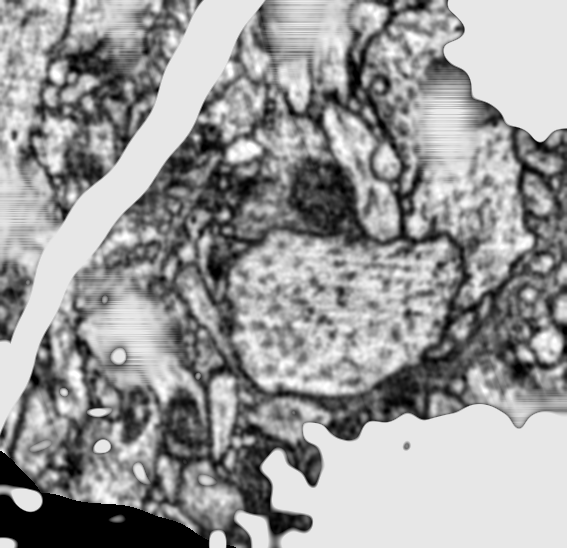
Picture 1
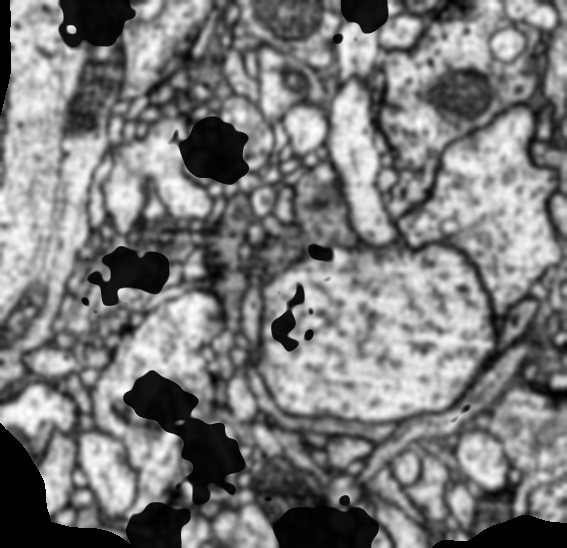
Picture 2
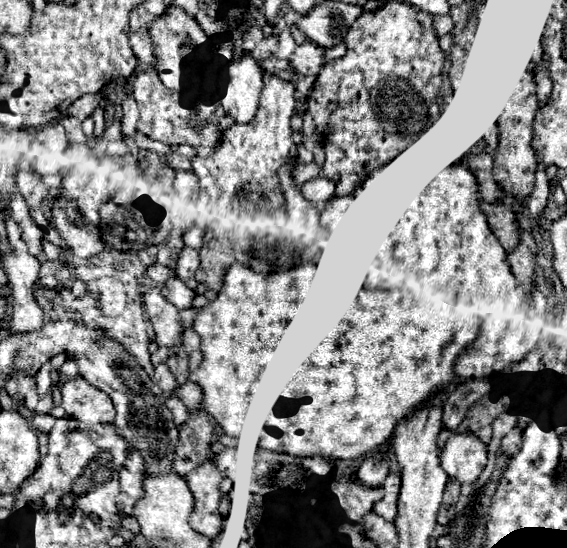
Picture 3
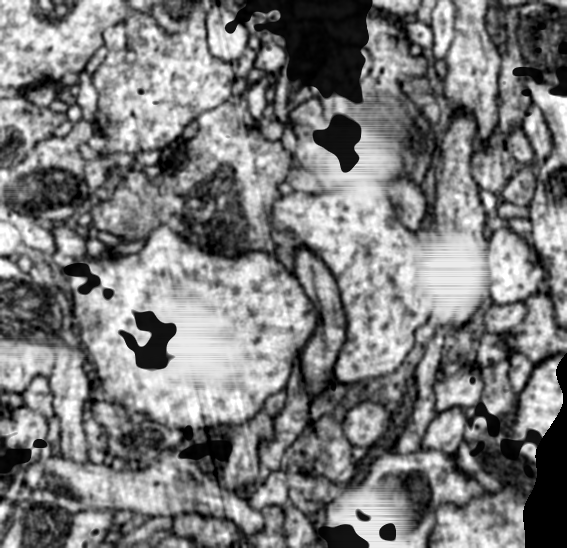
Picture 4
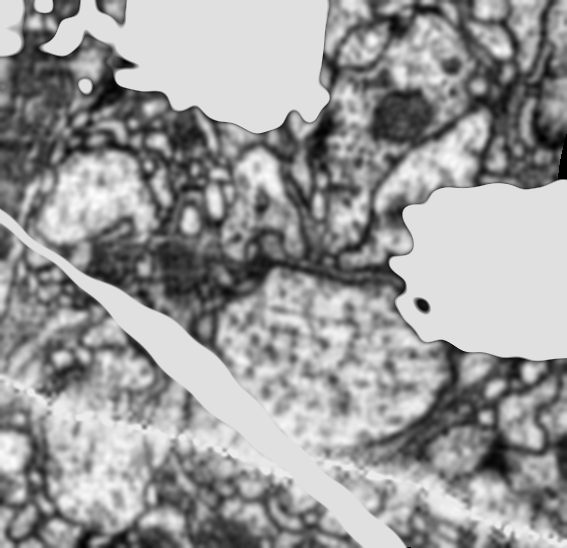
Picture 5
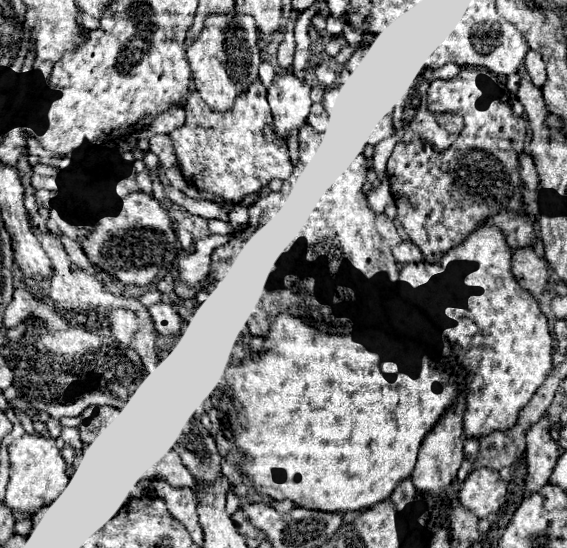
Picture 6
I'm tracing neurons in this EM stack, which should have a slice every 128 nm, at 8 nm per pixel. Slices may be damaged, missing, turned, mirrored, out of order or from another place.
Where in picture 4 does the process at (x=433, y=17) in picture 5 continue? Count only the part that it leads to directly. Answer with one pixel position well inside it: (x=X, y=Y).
(x=382, y=115)

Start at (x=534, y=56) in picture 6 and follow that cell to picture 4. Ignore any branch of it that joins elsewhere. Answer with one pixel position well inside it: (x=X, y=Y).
(x=443, y=19)

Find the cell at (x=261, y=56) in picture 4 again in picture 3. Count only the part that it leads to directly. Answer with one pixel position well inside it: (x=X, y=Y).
(x=307, y=61)

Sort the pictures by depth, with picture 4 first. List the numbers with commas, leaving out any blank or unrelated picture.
4, 6, 3, 1, 2, 5

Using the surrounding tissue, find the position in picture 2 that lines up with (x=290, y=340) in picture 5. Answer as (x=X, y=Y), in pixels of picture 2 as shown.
(x=350, y=314)

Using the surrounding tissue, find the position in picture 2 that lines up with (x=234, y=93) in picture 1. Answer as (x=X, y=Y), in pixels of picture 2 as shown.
(x=241, y=116)

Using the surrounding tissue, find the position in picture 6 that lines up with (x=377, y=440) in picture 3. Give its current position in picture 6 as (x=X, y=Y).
(x=401, y=486)

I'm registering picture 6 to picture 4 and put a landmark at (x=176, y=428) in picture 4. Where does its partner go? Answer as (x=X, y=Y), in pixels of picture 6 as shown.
(x=315, y=518)

